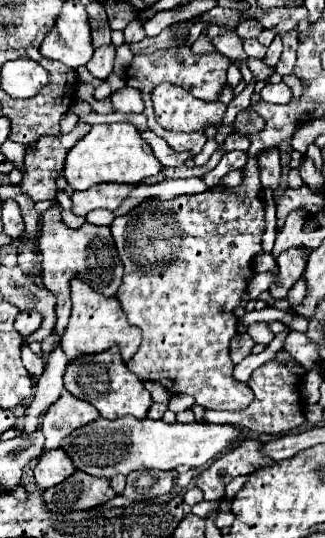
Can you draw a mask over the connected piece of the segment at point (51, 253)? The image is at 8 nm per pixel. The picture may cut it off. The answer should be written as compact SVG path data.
M54 202L44 214L42 214L42 230L40 230L40 242L38 242L40 254L42 254L42 268L44 276L42 282L44 286L56 294L58 304L56 304L56 330L58 338L64 334L68 316L70 316L70 292L68 292L68 280L70 278L82 278L88 282L94 290L102 294L116 294L118 286L122 282L122 262L118 258L112 234L108 226L94 226L84 222L78 230L72 230L64 224L62 220L62 206Z

